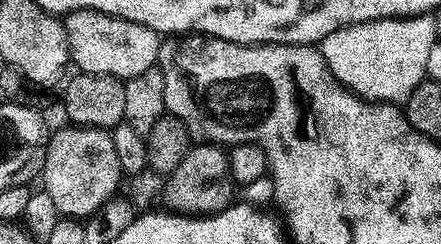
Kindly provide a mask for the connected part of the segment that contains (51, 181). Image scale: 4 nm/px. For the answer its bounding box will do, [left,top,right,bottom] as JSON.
[41,126,124,221]

